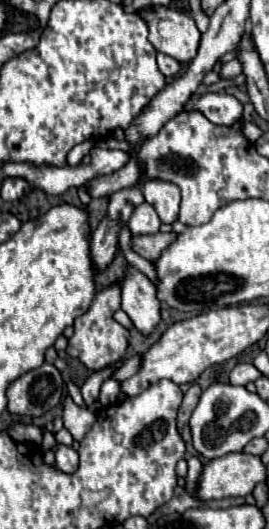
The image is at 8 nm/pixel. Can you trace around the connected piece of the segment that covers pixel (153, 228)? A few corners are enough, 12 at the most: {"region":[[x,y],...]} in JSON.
{"region":[[148,202],[134,208],[128,228],[134,236],[160,230],[160,218]]}

